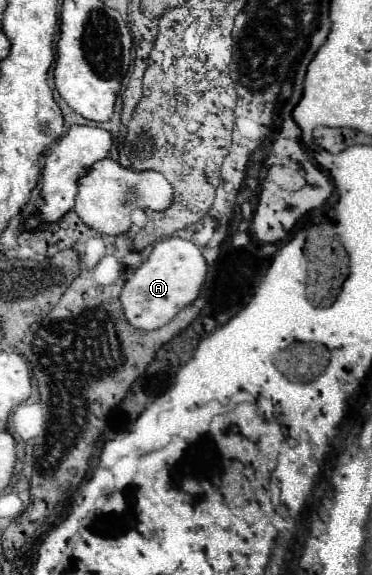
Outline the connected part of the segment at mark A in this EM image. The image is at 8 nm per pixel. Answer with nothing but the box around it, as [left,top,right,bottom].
[119,237,207,331]

